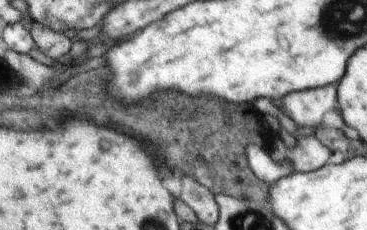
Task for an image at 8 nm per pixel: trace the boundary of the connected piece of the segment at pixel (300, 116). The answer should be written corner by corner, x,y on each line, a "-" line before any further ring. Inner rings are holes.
322,86
301,92
289,92
277,103
279,108
299,126
321,125
323,116
337,104
335,86

